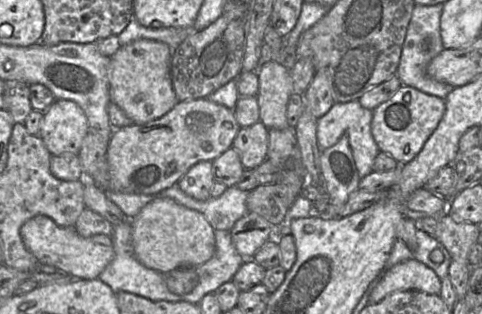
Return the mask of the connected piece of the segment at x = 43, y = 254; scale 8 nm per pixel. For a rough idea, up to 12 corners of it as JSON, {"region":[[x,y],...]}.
{"region":[[42,214],[20,235],[39,263],[98,278],[115,256],[110,236],[82,237]]}

